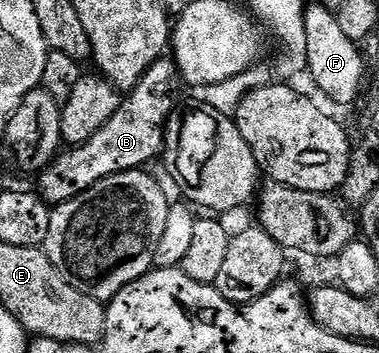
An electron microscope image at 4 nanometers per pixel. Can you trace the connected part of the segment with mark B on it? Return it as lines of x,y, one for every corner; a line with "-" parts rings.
172,59
157,61
143,79
139,79
136,87
122,96
119,111
115,111
115,115
111,115
85,145
66,148
46,169
36,174
35,191
51,207
56,207
83,195
83,191
111,175
145,169
148,161
157,161
165,147
165,125
179,104
177,96
181,89
183,82
177,62

